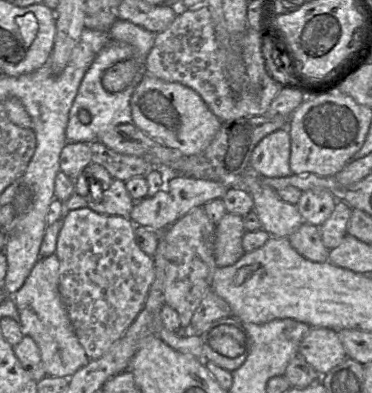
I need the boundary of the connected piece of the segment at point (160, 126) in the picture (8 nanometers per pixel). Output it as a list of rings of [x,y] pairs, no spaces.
[[[147,73],[131,98],[132,123],[152,139],[178,150],[185,156],[201,153],[219,131],[222,121],[193,89],[176,82],[165,82]]]

